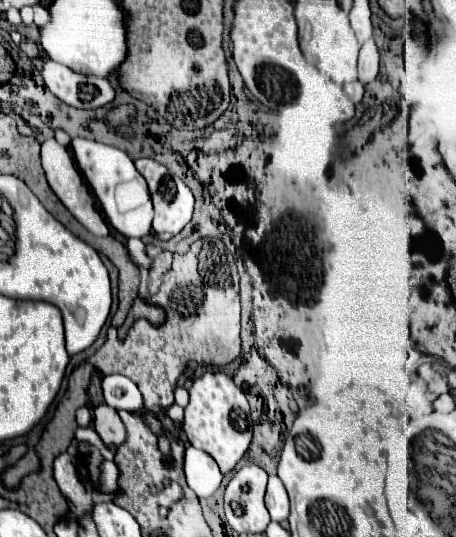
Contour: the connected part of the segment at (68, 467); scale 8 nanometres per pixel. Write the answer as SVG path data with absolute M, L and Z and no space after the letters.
M61 455L55 459L55 481L57 481L61 493L67 497L67 501L71 505L71 513L75 517L81 517L93 509L91 493L85 487L83 479L79 477L79 471L77 471L71 455Z

